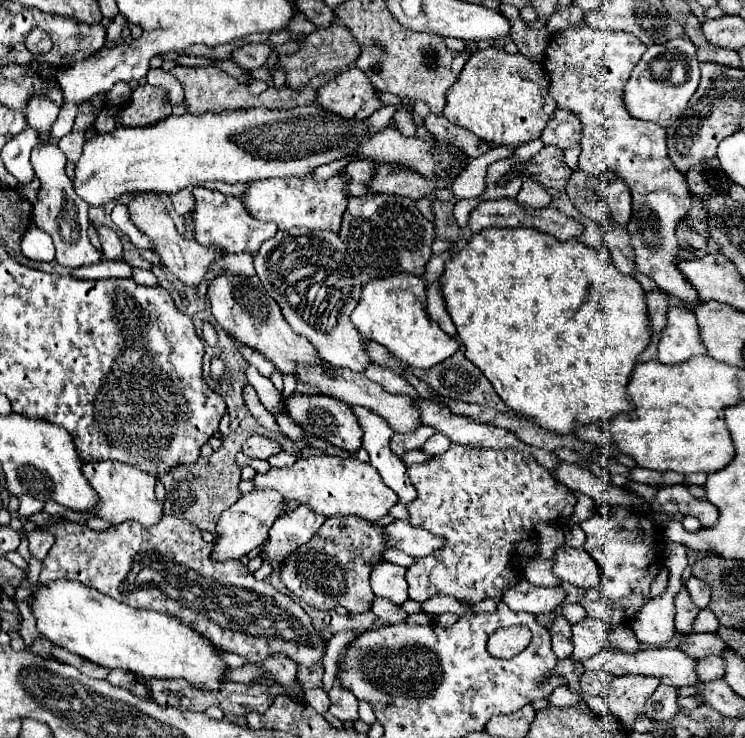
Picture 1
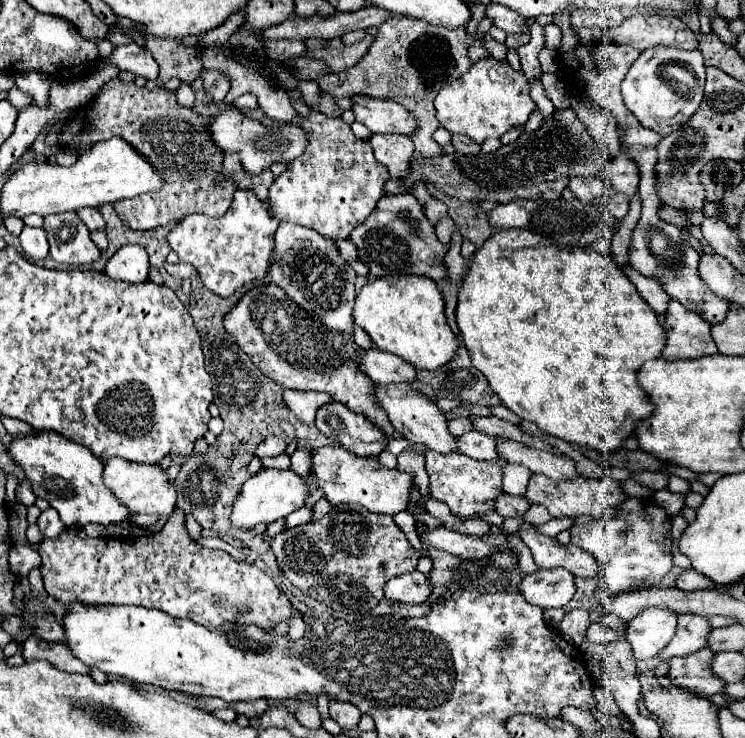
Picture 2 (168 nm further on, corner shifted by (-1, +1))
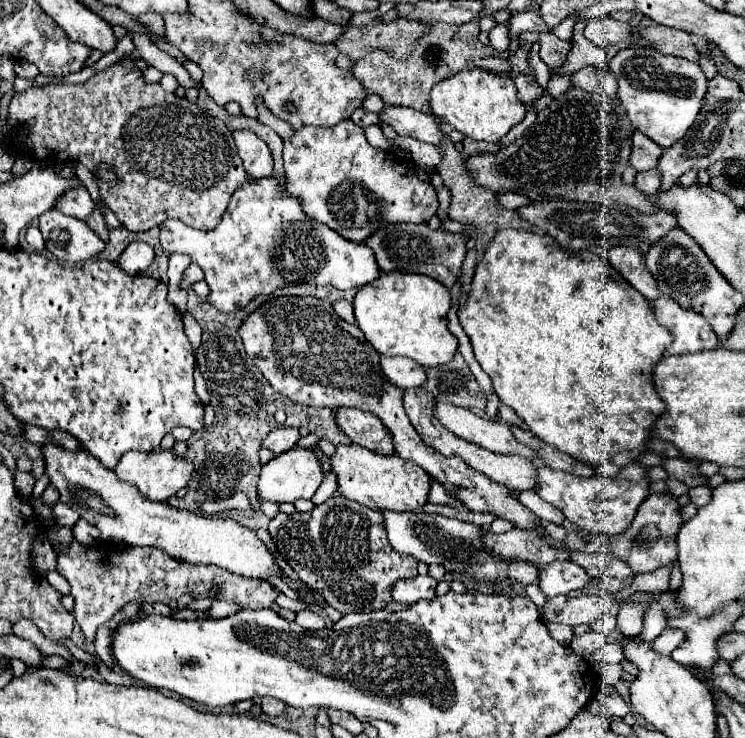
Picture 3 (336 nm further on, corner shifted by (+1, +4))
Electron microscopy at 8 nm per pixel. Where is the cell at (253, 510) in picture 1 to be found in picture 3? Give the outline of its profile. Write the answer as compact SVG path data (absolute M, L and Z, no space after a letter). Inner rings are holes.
M291 448L261 466L259 484L257 484L259 500L283 504L283 502L295 502L299 498L311 498L315 490L319 488L321 480L323 480L323 470L317 462L315 452L305 450L305 448Z

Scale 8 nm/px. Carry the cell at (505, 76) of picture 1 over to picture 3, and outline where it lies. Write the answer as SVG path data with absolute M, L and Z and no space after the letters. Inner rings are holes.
M469 68L435 84L431 90L431 110L441 122L459 130L463 136L483 142L497 142L525 118L525 106L517 98L511 76L483 68Z

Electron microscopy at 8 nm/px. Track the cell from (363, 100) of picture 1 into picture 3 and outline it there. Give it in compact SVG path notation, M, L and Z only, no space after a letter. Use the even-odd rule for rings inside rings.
M385 106L379 112L379 126L391 126L399 136L411 136L429 144L439 144L443 130L433 116L405 106Z

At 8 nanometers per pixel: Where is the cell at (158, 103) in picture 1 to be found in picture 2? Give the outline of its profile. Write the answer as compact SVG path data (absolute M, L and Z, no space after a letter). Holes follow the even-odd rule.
M115 77L103 85L91 105L87 103L77 109L77 113L65 123L59 145L81 155L95 143L111 137L121 137L131 143L143 159L149 159L149 163L165 175L165 187L161 191L121 199L113 205L119 219L131 229L155 229L181 221L191 213L221 217L229 209L235 193L235 181L233 177L223 175L225 155L209 143L205 117L201 117L195 109L179 105L173 91L137 87L135 83L123 83Z

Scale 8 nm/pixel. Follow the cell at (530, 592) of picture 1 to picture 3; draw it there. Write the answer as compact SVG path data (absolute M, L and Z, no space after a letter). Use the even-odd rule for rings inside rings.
M555 560L539 568L539 588L547 598L569 594L573 590L581 590L587 584L587 574L581 566L569 560Z

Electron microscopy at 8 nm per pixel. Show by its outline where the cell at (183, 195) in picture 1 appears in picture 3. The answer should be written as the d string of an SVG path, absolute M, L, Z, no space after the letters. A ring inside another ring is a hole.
M249 130L233 132L243 168L251 178L269 178L273 174L273 158L267 144Z

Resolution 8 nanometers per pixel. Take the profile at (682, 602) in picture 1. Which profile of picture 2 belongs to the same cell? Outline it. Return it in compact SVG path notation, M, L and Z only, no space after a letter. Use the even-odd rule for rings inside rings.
M679 615L679 625L675 637L669 645L657 655L659 659L687 657L703 647L707 647L707 637L711 631L711 623L699 615Z

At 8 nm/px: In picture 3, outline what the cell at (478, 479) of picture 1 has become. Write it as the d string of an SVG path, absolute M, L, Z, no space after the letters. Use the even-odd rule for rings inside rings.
M545 464L537 468L537 494L545 502L559 508L565 514L565 518L571 520L575 526L609 536L621 534L631 526L639 504L649 496L649 484L651 480L645 476L645 468L639 464L624 466L617 478L579 478L561 470L553 470Z

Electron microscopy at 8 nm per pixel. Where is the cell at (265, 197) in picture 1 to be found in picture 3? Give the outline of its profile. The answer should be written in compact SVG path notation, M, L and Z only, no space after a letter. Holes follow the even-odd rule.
M343 120L331 128L325 126L303 126L291 140L285 140L283 148L285 162L285 192L301 202L303 212L313 220L329 226L339 236L363 242L375 228L389 222L427 222L437 212L437 194L429 182L419 182L413 166L397 156L373 148L363 134L363 128L351 120Z

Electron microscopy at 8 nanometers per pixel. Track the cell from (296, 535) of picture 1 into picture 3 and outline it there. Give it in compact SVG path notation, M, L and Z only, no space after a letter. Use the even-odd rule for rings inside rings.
M325 474L325 478L323 478L323 482L321 482L321 486L317 488L317 492L315 492L315 496L311 498L313 500L313 504L323 504L327 498L331 498L333 494L335 494L335 474Z

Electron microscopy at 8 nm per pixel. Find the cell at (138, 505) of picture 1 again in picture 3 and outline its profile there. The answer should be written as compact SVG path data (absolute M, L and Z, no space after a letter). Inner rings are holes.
M153 450L153 452L127 452L121 456L121 460L115 466L115 474L119 480L135 486L141 496L153 502L167 502L171 496L175 496L181 488L187 486L191 480L193 464L177 458L171 450Z

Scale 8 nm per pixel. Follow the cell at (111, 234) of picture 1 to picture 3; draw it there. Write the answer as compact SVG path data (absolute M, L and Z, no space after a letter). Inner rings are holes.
M79 188L79 192L71 192L71 196L63 196L63 200L59 200L59 210L67 216L73 216L85 222L93 214L95 202L91 200L85 188Z

